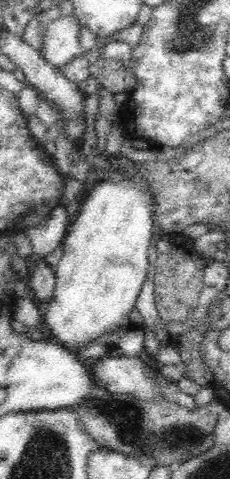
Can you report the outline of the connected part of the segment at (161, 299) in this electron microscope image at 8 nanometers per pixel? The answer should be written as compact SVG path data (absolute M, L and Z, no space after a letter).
M161 234L157 242L157 264L155 264L155 304L159 310L159 320L165 322L165 326L171 324L183 324L189 320L191 312L199 304L201 290L205 286L203 274L207 268L207 260L201 258L199 252L195 252L195 240L189 240L183 234Z

